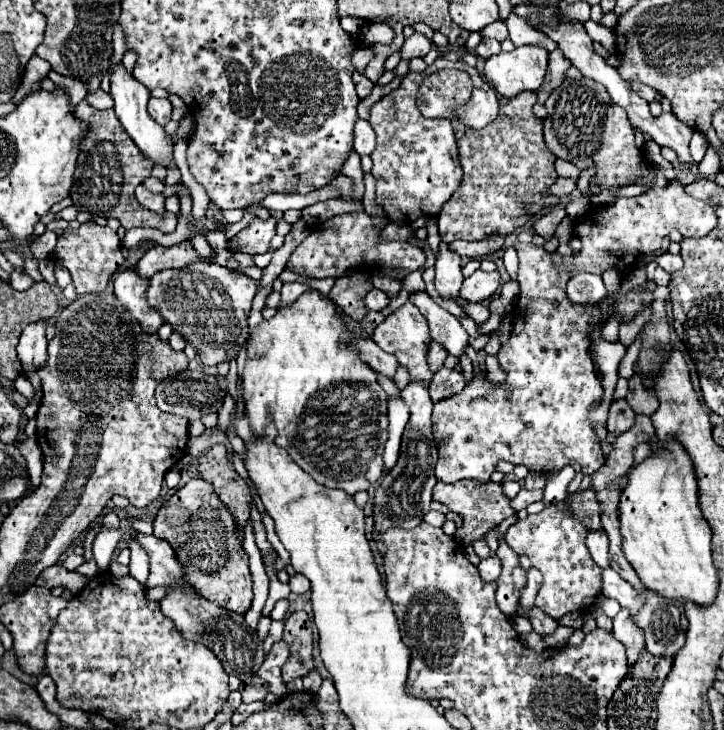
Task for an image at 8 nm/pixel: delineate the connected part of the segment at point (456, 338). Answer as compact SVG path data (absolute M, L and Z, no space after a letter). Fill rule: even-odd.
M410 292L408 300L422 312L422 316L430 324L432 340L440 342L452 356L462 356L470 336L460 326L458 318L454 318L450 312L440 308L426 292Z

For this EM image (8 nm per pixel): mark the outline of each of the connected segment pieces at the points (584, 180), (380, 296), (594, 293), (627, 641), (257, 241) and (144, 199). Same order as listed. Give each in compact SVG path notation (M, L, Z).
M590 167L587 171L584 170L580 173L580 176L577 181L577 187L581 190L582 196L584 198L589 198L587 193L589 188L590 179L596 174L596 171L593 167Z
M372 288L372 290L366 294L364 302L366 302L366 308L368 308L368 310L384 310L384 308L390 304L390 298L388 298L382 290Z
M578 274L568 282L568 296L572 302L582 302L582 304L592 304L604 298L606 286L600 276L594 274Z
M620 610L618 616L616 616L612 622L614 622L612 634L614 634L614 638L618 638L618 642L622 642L624 648L626 648L628 676L632 676L632 666L636 664L636 660L638 660L640 654L644 652L642 630L634 624L634 620L632 620L632 616L630 616L628 610Z
M254 218L248 224L248 248L254 248L254 254L264 254L268 250L268 244L276 234L276 224L278 220L274 218L268 220Z
M138 186L136 188L136 198L138 198L138 202L142 204L142 206L146 206L148 210L152 210L152 212L164 212L164 194L160 192L160 194L154 194L154 192L150 192L148 188L144 188L144 186Z

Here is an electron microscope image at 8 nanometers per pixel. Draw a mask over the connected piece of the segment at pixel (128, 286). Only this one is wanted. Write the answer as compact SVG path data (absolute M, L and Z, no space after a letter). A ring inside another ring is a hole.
M136 266L126 268L114 280L114 294L124 304L124 308L142 324L146 332L156 332L164 324L164 320L146 302L148 282L148 278L140 278L136 274Z

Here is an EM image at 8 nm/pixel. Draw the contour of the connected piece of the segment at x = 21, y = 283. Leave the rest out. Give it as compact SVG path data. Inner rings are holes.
M12 272L12 274L10 274L10 286L12 286L14 290L24 292L24 290L28 290L32 284L34 284L34 280L32 280L28 274L20 274L20 272Z

